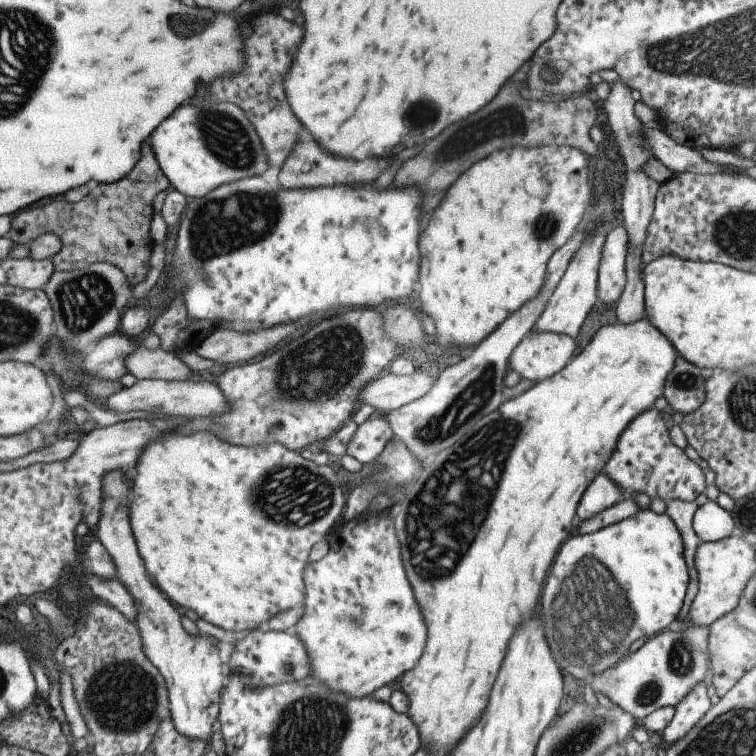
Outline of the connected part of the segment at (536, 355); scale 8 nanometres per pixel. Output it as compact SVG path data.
M529 331L509 354L507 365L521 379L537 382L559 372L573 356L575 342L567 334Z

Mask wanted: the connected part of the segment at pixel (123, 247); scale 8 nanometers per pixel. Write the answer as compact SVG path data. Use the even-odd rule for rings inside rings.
M143 141L139 146L139 160L131 168L127 176L123 176L111 184L97 184L90 192L78 202L66 202L62 198L47 198L47 202L39 202L39 206L27 206L27 210L18 210L11 215L11 226L9 226L8 238L18 244L28 244L41 232L55 234L61 240L61 248L52 256L55 271L70 271L83 269L95 262L107 262L117 266L125 276L129 286L135 286L142 282L147 274L148 260L154 243L149 234L149 224L152 217L151 201L155 196L166 190L169 180L165 178L159 164L151 150L149 142Z

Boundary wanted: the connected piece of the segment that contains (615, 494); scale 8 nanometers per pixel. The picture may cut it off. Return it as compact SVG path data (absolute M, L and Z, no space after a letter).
M599 473L587 486L587 490L583 492L583 496L579 500L577 518L589 520L595 514L599 514L601 510L615 504L621 492L621 488L615 486L615 482L611 482L609 478L603 476L603 473Z

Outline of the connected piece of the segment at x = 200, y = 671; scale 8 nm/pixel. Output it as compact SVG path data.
M118 471L105 473L102 477L102 512L96 524L97 539L111 556L116 569L115 578L127 588L138 608L135 628L142 639L145 657L166 684L168 709L175 730L187 740L207 741L212 733L211 724L217 719L220 690L227 675L218 656L219 641L207 634L185 632L175 608L147 578L128 524L130 486L126 484L126 478Z

